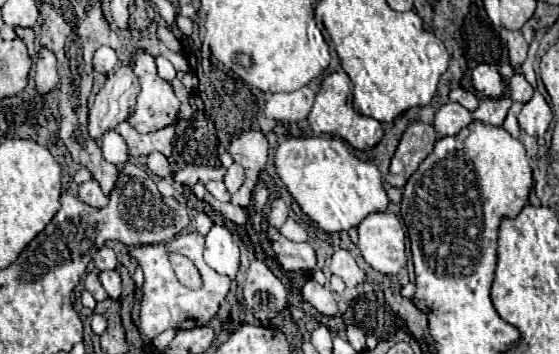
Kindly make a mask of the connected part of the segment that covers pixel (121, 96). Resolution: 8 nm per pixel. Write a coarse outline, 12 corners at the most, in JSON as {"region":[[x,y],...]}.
{"region":[[128,64],[108,74],[88,114],[90,138],[128,118],[138,78]]}

